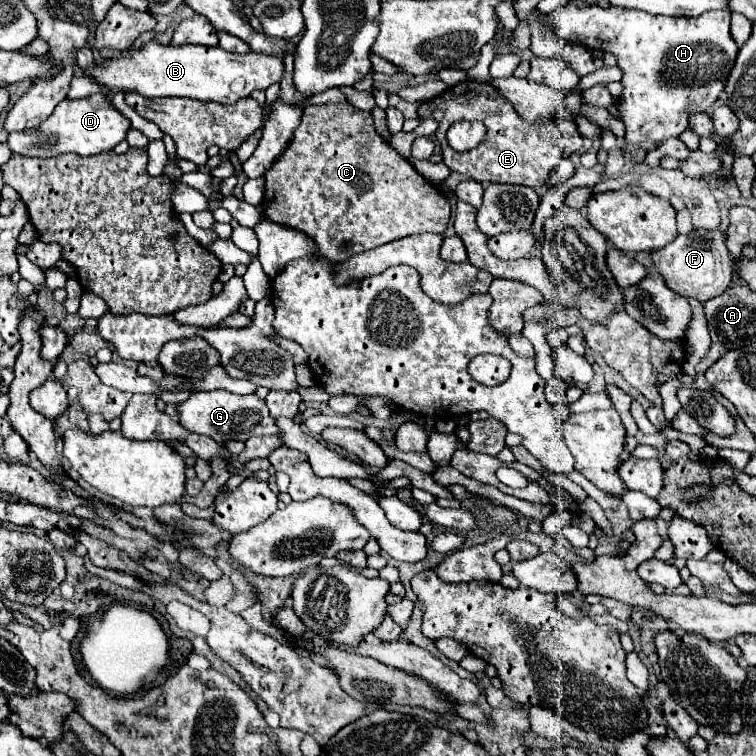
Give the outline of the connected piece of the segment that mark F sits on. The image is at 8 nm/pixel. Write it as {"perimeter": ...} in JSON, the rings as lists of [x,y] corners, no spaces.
{"perimeter":[[[700,228],[692,230],[690,234],[680,234],[672,244],[652,252],[652,262],[666,280],[668,288],[686,298],[696,298],[700,302],[706,302],[710,298],[720,296],[730,286],[732,258],[726,248],[726,234],[718,228],[716,230]]]}

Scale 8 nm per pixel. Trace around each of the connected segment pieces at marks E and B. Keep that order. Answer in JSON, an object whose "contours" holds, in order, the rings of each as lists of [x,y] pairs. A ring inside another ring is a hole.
{"contours":[[[[464,80],[448,88],[444,94],[424,100],[418,108],[418,118],[426,120],[432,118],[438,122],[436,138],[442,146],[444,164],[460,172],[476,182],[500,182],[500,184],[524,184],[524,186],[544,186],[548,174],[556,168],[560,158],[568,158],[572,152],[582,148],[582,136],[576,128],[576,122],[562,120],[558,114],[550,116],[548,120],[530,124],[526,122],[514,106],[492,86],[474,80]],[[462,120],[480,120],[486,126],[486,140],[480,144],[478,150],[470,152],[454,152],[446,142],[446,130],[454,122]]],[[[150,42],[130,56],[118,56],[106,64],[96,64],[88,72],[100,86],[108,86],[114,92],[138,92],[148,98],[164,96],[184,96],[202,102],[222,102],[236,104],[240,98],[248,98],[254,90],[266,90],[272,84],[278,84],[284,76],[284,62],[280,56],[268,56],[262,52],[232,54],[206,46],[160,46]]]]}

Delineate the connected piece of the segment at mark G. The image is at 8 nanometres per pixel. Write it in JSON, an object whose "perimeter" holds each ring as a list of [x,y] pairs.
{"perimeter":[[[224,390],[192,392],[192,396],[186,402],[180,402],[176,406],[176,412],[182,428],[200,436],[208,436],[220,444],[226,444],[228,440],[246,442],[252,436],[264,436],[264,434],[278,436],[278,426],[274,424],[274,418],[270,416],[264,400],[260,400],[256,394],[236,396]]]}

